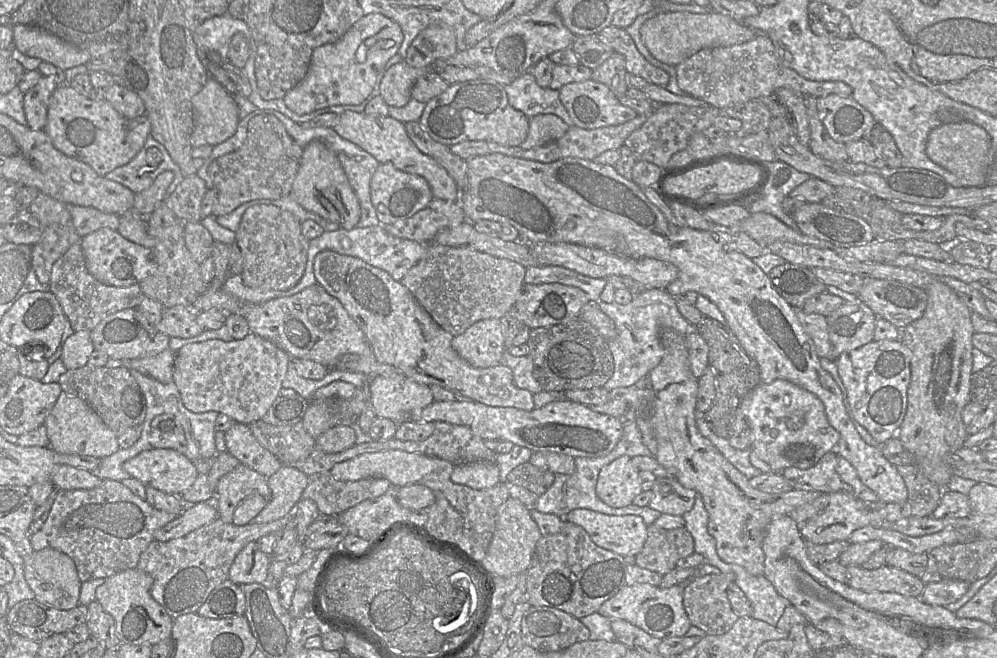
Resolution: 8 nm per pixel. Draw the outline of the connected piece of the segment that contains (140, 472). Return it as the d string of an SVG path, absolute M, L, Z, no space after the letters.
M173 449L142 451L122 467L145 486L176 496L189 489L199 475L195 465Z

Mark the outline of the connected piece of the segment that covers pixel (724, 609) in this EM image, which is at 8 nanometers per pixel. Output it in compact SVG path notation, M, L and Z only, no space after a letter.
M733 573L707 574L693 578L683 588L683 606L691 625L706 635L722 635L738 619L727 597Z

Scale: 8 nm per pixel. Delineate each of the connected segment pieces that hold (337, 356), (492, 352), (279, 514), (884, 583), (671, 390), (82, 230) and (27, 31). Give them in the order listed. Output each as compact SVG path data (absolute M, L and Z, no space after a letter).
M214 241L211 256L214 260L213 281L191 306L195 312L211 309L243 316L250 332L273 342L290 357L312 360L328 368L363 373L370 378L402 373L392 365L378 362L364 332L349 315L341 302L318 283L286 297L277 297L261 304L244 302L222 289L230 255L230 246Z
M485 319L476 322L463 334L453 338L452 348L473 367L489 368L500 365L506 350L501 320Z
M282 466L267 478L267 483L271 498L251 523L264 524L292 516L308 486L309 477L295 467Z
M884 564L868 570L861 566L847 566L847 585L864 592L895 592L904 596L920 597L925 584L909 572Z
M662 328L660 340L664 348L660 363L632 386L609 391L611 400L624 400L635 410L642 443L652 456L682 486L701 494L708 513L708 533L716 540L719 558L725 563L742 566L752 575L763 575L765 555L762 542L770 522L776 517L789 515L822 492L792 489L767 493L753 488L749 479L697 427L698 379L690 369L686 336L671 328Z
M66 206L76 232L81 238L100 228L118 229L119 217L116 214L104 213L93 207Z
M14 25L13 42L23 54L49 62L63 71L85 65L91 59L88 52L39 27Z

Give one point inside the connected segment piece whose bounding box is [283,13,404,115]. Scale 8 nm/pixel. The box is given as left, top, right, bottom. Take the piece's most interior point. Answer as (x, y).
(344, 72)

